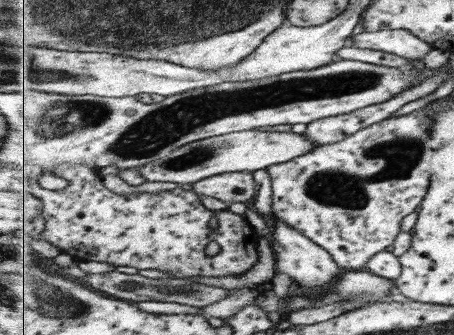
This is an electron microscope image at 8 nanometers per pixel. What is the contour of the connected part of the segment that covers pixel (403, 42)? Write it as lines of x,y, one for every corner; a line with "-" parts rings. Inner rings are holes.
403,29
377,31
375,33
359,31
352,38
356,40
354,47
379,50
410,60
425,59
435,49
417,35
413,35
411,31

